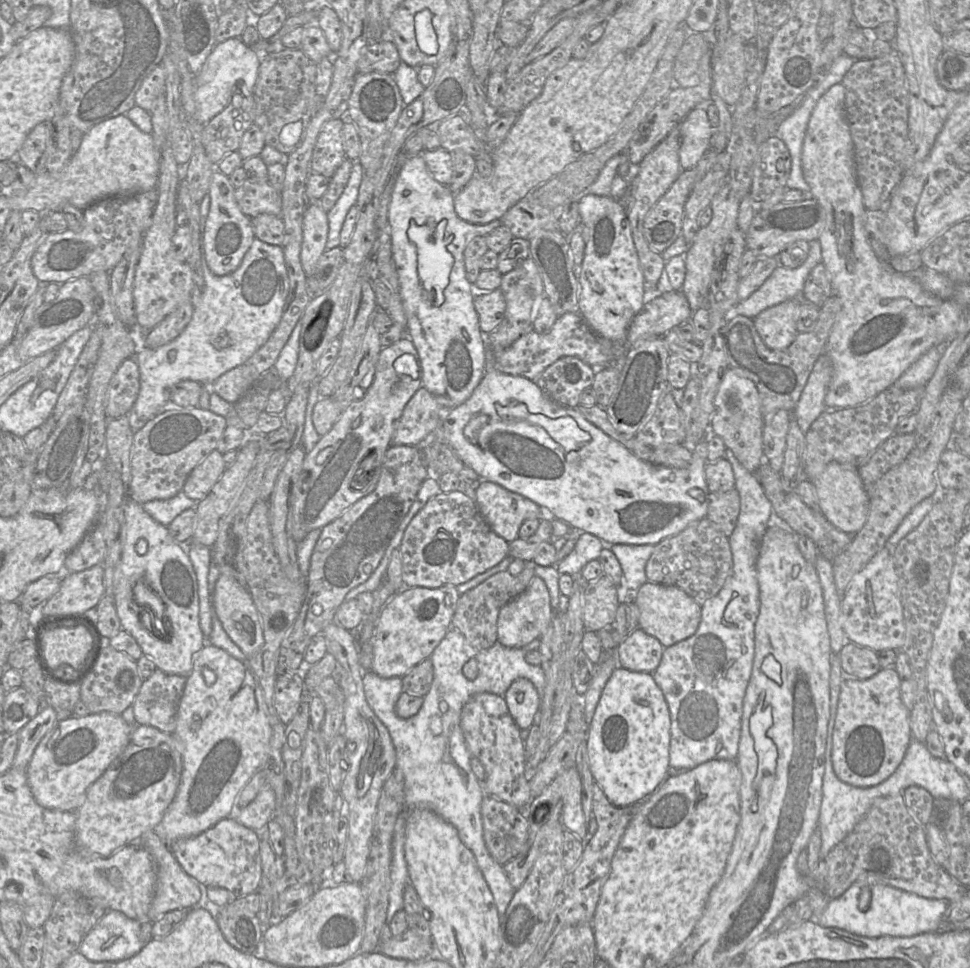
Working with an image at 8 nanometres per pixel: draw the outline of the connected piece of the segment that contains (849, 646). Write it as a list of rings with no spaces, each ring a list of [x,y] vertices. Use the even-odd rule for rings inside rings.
[[[849,641],[842,647],[839,657],[845,677],[864,680],[881,669],[877,652]]]

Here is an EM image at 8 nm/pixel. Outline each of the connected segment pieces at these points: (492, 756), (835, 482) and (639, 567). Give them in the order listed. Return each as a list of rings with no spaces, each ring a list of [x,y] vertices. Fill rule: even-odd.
[[[483,692],[477,693],[463,706],[460,726],[472,757],[480,760],[485,768],[482,782],[486,795],[497,798],[521,810],[531,799],[529,772],[525,742],[520,737],[520,728],[513,720],[504,696]]]
[[[832,461],[816,479],[811,481],[816,488],[820,511],[836,528],[849,535],[855,535],[861,530],[870,508],[867,490],[857,468]]]
[[[614,544],[612,552],[616,555],[623,573],[623,578],[628,589],[638,589],[648,581],[646,565],[654,551],[650,544]]]

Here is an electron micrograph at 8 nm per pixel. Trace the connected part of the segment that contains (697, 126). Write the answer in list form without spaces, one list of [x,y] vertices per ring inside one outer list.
[[[704,107],[690,111],[679,125],[679,162],[682,170],[694,168],[707,150],[713,129]]]

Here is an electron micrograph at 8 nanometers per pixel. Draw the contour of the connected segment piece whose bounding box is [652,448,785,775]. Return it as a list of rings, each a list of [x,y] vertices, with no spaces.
[[[729,448],[725,450],[733,468],[735,489],[740,495],[740,513],[732,534],[728,537],[732,553],[732,572],[721,590],[701,606],[701,621],[697,631],[663,651],[661,662],[652,673],[663,692],[670,712],[669,766],[673,775],[691,770],[713,759],[736,760],[741,733],[743,699],[751,676],[755,650],[755,622],[760,609],[756,561],[759,543],[770,526],[785,526],[773,510],[755,473],[748,471]]]

